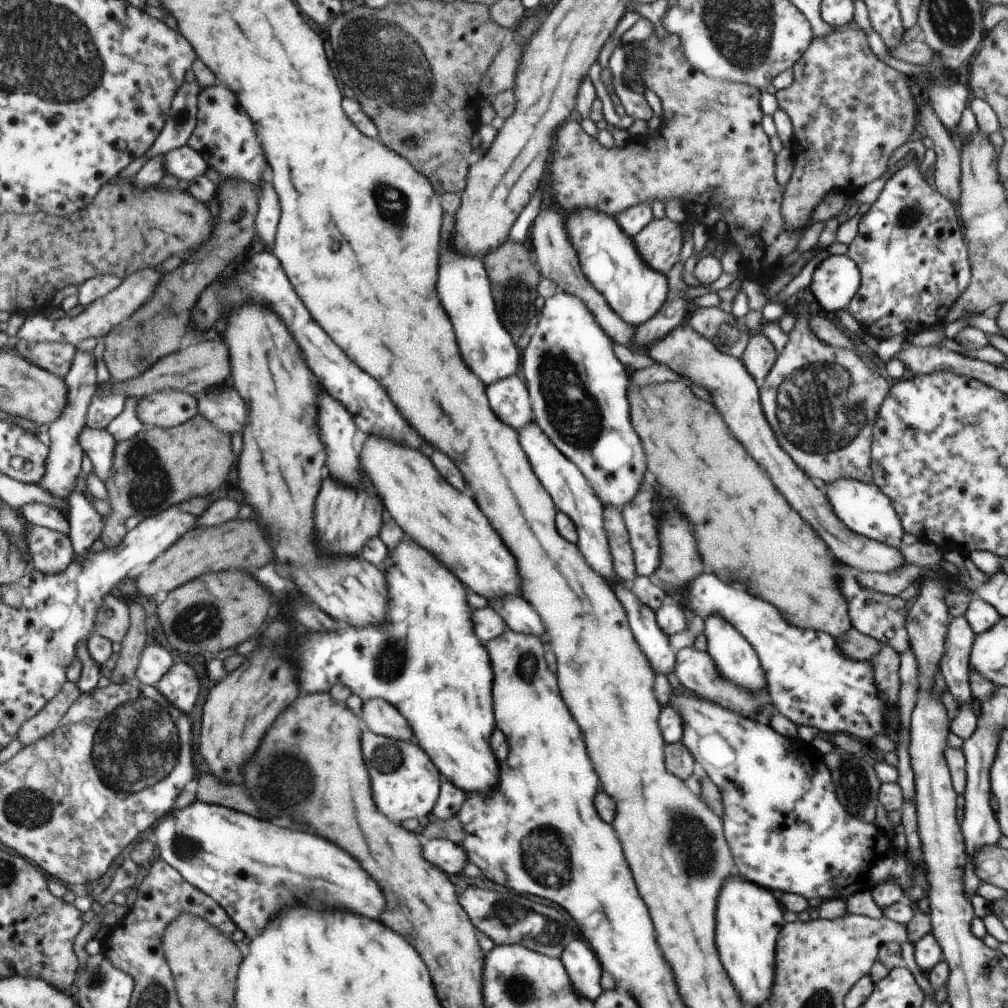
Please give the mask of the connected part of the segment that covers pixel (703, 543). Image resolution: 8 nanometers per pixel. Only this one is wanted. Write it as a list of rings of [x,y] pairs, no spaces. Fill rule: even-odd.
[[[679,380],[663,382],[663,384],[649,384],[649,386],[641,386],[641,388],[631,386],[631,424],[635,424],[635,428],[639,428],[639,436],[643,436],[643,448],[647,448],[647,470],[655,476],[655,480],[659,480],[659,484],[663,484],[663,490],[667,490],[669,498],[673,498],[677,502],[677,508],[683,512],[683,516],[689,520],[689,524],[693,524],[694,542],[697,545],[698,556],[702,558],[703,565],[707,567],[708,572],[731,586],[737,587],[739,584],[744,592],[749,592],[754,598],[761,598],[775,608],[779,606],[779,614],[789,624],[795,624],[795,628],[807,626],[807,628],[811,628],[811,631],[822,631],[833,638],[838,638],[850,631],[847,600],[840,593],[838,578],[833,574],[833,568],[838,562],[829,556],[825,544],[815,536],[815,532],[787,506],[783,496],[771,484],[769,476],[755,464],[755,460],[745,452],[745,448],[731,436],[725,422],[721,420],[721,416],[709,402],[697,400],[691,394],[691,390]]]

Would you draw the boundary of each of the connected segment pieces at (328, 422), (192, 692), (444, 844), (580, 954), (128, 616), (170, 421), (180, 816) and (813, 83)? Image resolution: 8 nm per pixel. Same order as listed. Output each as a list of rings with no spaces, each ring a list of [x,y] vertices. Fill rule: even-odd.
[[[323,392],[321,404],[323,420],[319,420],[319,426],[323,428],[323,440],[327,440],[327,464],[331,468],[331,474],[337,480],[357,486],[361,472],[357,454],[365,436],[357,430],[349,410],[337,400],[333,400],[327,392]]]
[[[175,664],[156,687],[181,713],[191,714],[199,700],[199,678],[197,672],[185,664]]]
[[[425,840],[421,844],[421,852],[429,864],[435,864],[435,868],[447,874],[457,874],[467,862],[466,853],[463,853],[459,845],[449,840]]]
[[[571,940],[567,948],[563,948],[562,955],[558,958],[565,966],[566,972],[570,975],[571,984],[578,992],[589,1001],[601,994],[599,988],[599,966],[591,954],[591,950],[579,942]]]
[[[108,595],[98,615],[95,634],[113,643],[124,642],[132,626],[132,611],[126,599]]]
[[[155,392],[145,396],[137,406],[144,427],[179,426],[197,414],[197,400],[187,392]]]
[[[195,800],[188,807],[173,810],[164,817],[153,835],[156,838],[158,856],[173,868],[179,869],[191,884],[214,897],[239,929],[243,929],[249,936],[255,936],[267,924],[267,920],[271,920],[271,914],[275,914],[285,902],[293,902],[295,896],[311,898],[311,902],[317,902],[321,910],[327,902],[327,908],[347,908],[351,912],[363,912],[363,916],[371,916],[371,920],[377,920],[385,908],[379,886],[365,870],[361,870],[355,858],[331,840],[327,842],[317,834],[279,828],[267,820],[241,814],[222,805]]]
[[[853,21],[833,28],[826,35],[813,37],[802,59],[791,69],[790,86],[774,94],[778,109],[789,118],[797,143],[797,154],[782,200],[782,216],[790,231],[803,230],[814,208],[832,189],[841,188],[852,194],[877,180],[881,172],[885,172],[889,156],[909,140],[915,128],[915,100],[907,88],[907,80],[873,55],[865,32]]]

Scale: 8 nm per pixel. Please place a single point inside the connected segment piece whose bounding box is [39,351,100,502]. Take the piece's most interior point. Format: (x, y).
(64, 463)

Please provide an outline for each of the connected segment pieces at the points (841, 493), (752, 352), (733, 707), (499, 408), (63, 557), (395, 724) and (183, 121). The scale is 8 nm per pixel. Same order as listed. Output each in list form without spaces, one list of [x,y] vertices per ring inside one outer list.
[[[840,477],[829,483],[818,483],[818,486],[822,490],[822,494],[825,496],[831,510],[833,510],[834,516],[847,529],[891,547],[903,545],[902,536],[904,531],[899,518],[894,512],[889,498],[875,484],[852,480],[848,477]]]
[[[752,332],[749,341],[747,342],[745,351],[739,360],[746,372],[750,374],[757,384],[764,382],[770,373],[773,360],[776,360],[776,353],[773,352],[773,346],[765,336],[757,332]]]
[[[681,648],[675,654],[674,672],[679,683],[691,693],[700,696],[702,699],[706,699],[723,709],[731,710],[733,713],[738,713],[740,716],[749,717],[750,719],[755,716],[753,710],[759,707],[765,707],[767,700],[765,696],[753,696],[746,691],[740,690],[733,684],[722,680],[712,661],[708,658],[706,652],[698,652],[695,648]]]
[[[509,376],[497,380],[497,384],[491,384],[491,388],[487,388],[487,396],[491,396],[491,408],[495,408],[495,416],[499,416],[503,424],[518,432],[531,423],[533,409],[529,389],[521,377]]]
[[[28,524],[25,525],[25,542],[32,556],[33,568],[49,575],[60,574],[74,562],[75,550],[71,544],[70,536],[57,530],[51,530],[45,526]]]
[[[374,699],[363,703],[361,720],[367,730],[380,736],[402,742],[414,741],[408,722],[386,701]]]
[[[187,82],[183,86],[183,92],[178,92],[172,105],[170,120],[154,146],[146,152],[147,158],[157,158],[161,154],[171,152],[173,148],[178,149],[188,144],[197,126],[197,96],[199,96],[197,82]]]

